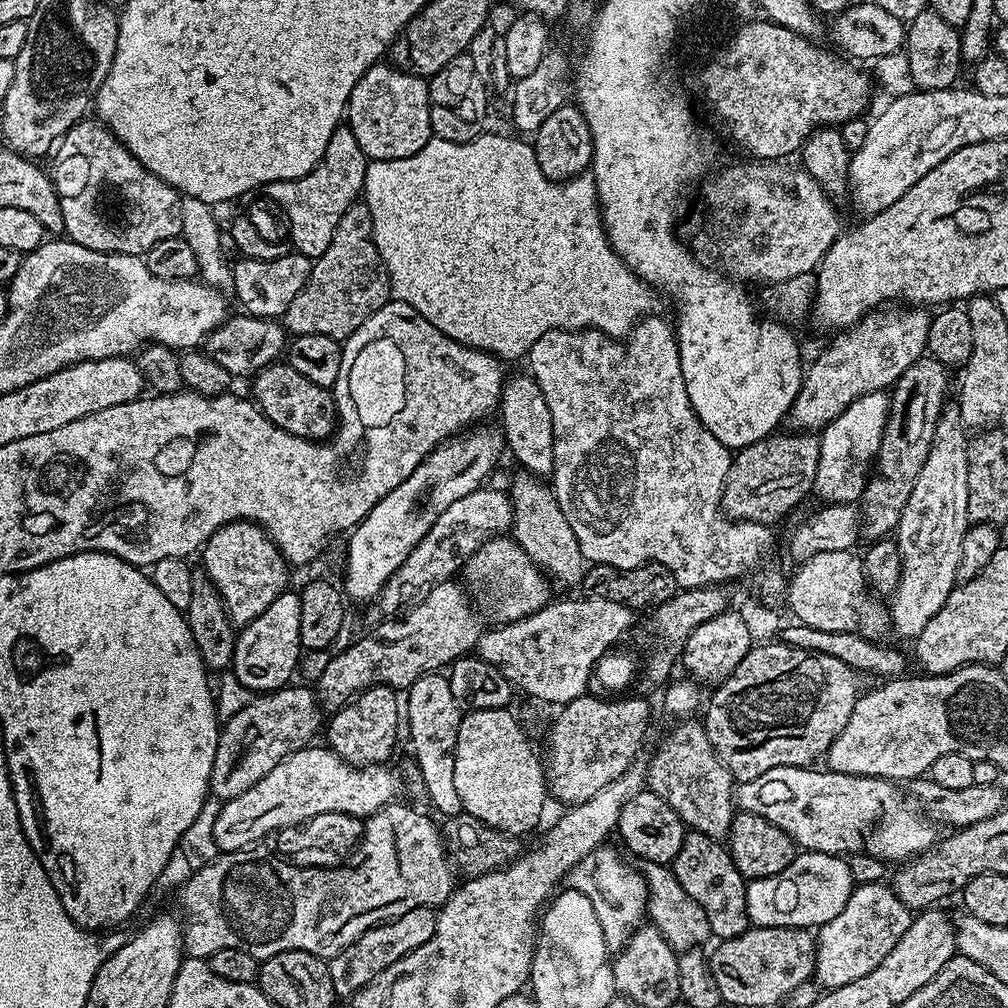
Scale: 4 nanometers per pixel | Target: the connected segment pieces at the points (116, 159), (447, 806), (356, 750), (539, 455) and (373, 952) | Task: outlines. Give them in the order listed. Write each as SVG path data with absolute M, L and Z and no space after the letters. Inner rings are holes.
M85 118L75 124L59 141L55 156L50 175L62 206L64 232L67 239L73 240L78 246L99 252L121 252L127 256L143 257L158 242L166 242L166 238L180 235L181 193L162 182L162 178L150 174L150 170L146 170L146 166L142 166L142 162L138 162L138 158L134 158L134 154L99 119Z
M427 672L413 682L406 692L406 736L412 739L412 752L416 755L418 771L423 787L428 787L432 804L441 812L441 817L451 818L464 811L462 798L454 786L454 754L458 742L458 726L462 709L454 702L447 675L440 672Z
M376 684L335 709L331 713L332 721L326 724L327 747L342 756L347 764L388 764L396 748L396 735L402 732L402 700L396 696L399 696L397 689Z
M509 375L504 381L504 390L500 395L498 409L499 427L507 451L521 465L521 469L541 478L551 477L554 470L554 422L550 418L550 406L546 406L546 398L531 375Z
M435 907L415 908L406 910L406 914L395 916L392 920L385 920L382 924L376 924L370 930L363 932L354 942L350 942L337 956L328 960L330 970L330 982L334 982L334 990L337 997L347 998L358 990L362 990L382 970L394 966L406 954L418 950L422 942L430 942L430 938L436 929L438 912Z

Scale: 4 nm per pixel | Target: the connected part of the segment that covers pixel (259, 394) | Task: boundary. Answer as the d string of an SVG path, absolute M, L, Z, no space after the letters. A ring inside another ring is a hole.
M287 362L268 364L251 381L255 403L272 424L307 440L327 441L336 431L338 413L331 391L298 374ZM256 395L256 396L255 396Z

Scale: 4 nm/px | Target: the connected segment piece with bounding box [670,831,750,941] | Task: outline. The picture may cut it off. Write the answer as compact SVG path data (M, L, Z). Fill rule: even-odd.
M689 831L682 842L682 850L678 850L670 867L678 882L682 882L686 894L706 910L706 922L710 922L712 936L717 941L738 938L750 927L746 910L748 885L721 841L701 832Z

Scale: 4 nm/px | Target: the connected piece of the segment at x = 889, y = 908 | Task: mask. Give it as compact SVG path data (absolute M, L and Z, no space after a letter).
M887 883L862 884L853 887L842 914L819 925L816 937L816 971L814 980L821 989L846 986L854 978L866 978L906 934L914 912L900 901Z

